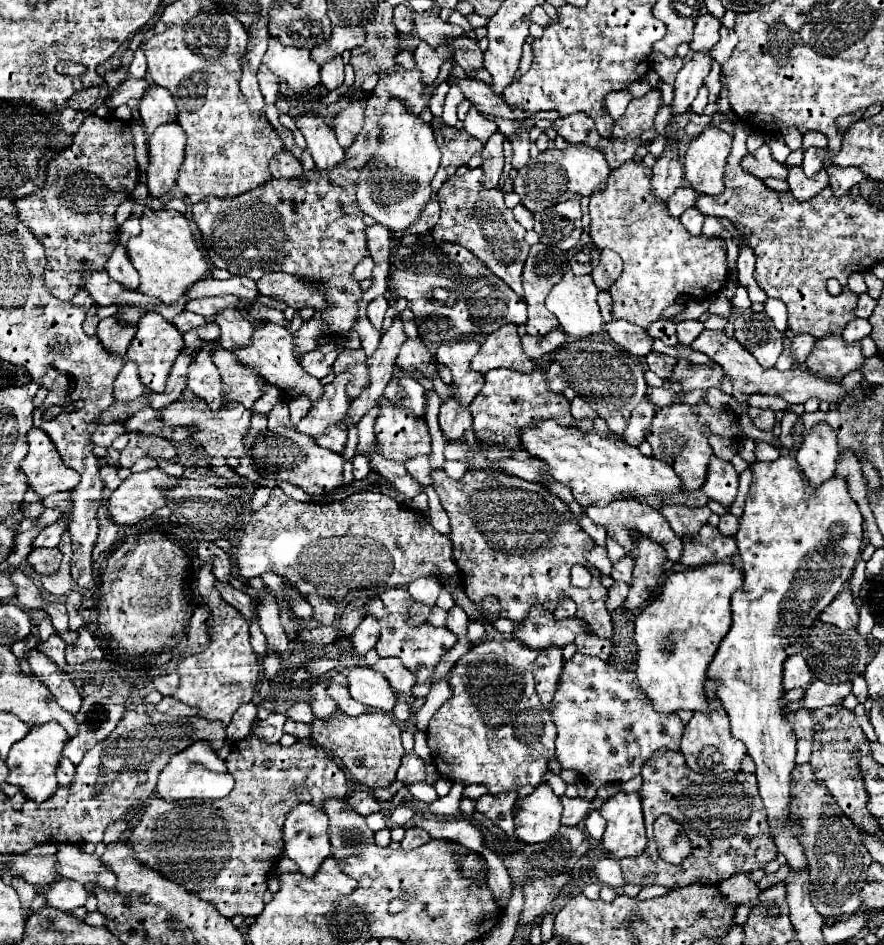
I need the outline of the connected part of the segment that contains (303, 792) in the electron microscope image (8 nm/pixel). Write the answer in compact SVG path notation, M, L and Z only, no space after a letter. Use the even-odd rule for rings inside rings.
M253 732L247 738L235 742L231 748L233 750L225 758L225 762L227 770L235 778L235 788L229 792L229 796L221 800L183 802L167 802L161 798L153 798L153 802L149 802L143 810L141 820L127 834L127 846L145 868L159 872L163 878L183 886L197 898L211 902L217 908L217 912L225 918L231 918L235 914L261 914L265 906L263 894L267 890L269 874L283 854L281 828L283 820L289 814L289 808L295 808L301 803L311 803L322 808L326 799L343 798L349 792L345 772L323 748L315 748L303 742L295 742L293 746L267 744ZM291 786L299 786L301 790L293 792Z

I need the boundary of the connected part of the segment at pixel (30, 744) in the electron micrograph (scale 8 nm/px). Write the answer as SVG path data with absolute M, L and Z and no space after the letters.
M47 722L47 724L33 726L31 732L23 740L19 740L19 744L15 744L15 748L11 748L11 752L9 752L7 782L19 786L27 798L31 798L35 802L45 802L59 788L55 776L57 776L59 760L63 758L63 748L67 746L67 742L69 742L69 734L61 728L59 722Z

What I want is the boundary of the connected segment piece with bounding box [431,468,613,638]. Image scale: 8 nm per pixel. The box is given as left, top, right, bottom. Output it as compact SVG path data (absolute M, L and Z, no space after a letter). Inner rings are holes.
M433 470L433 488L439 494L441 506L449 516L451 524L451 546L453 546L453 560L459 566L463 574L463 588L465 594L481 606L481 598L487 594L493 594L501 602L501 616L511 620L527 618L529 610L533 606L541 606L549 612L553 612L559 606L561 596L571 598L577 604L577 618L585 620L595 628L595 636L599 638L611 638L613 634L613 622L611 612L607 610L607 590L601 584L599 570L585 558L585 550L593 550L595 542L593 538L583 532L583 528L577 524L573 512L569 506L549 492L549 488L533 482L525 482L517 476L507 476L499 470L467 470L461 480L453 480L447 476L445 470ZM573 564L583 564L593 574L593 584L583 590L571 584L569 570Z

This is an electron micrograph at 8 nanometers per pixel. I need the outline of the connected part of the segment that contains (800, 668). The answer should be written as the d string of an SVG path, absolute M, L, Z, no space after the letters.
M793 654L787 658L787 664L783 666L783 684L787 684L787 690L793 688L807 688L811 684L811 668L801 654Z

